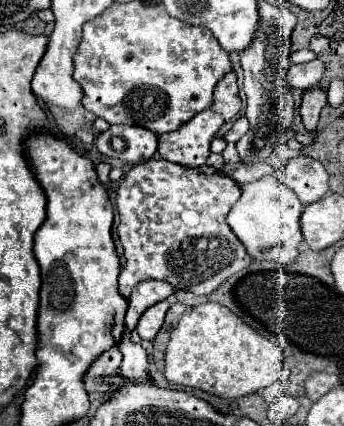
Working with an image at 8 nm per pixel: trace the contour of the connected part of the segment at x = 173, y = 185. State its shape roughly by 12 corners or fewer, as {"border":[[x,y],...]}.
{"border":[[160,158],[120,180],[120,294],[210,294],[252,256],[238,184]]}

